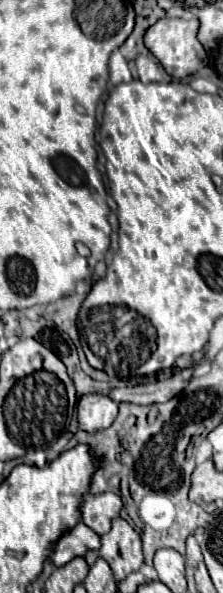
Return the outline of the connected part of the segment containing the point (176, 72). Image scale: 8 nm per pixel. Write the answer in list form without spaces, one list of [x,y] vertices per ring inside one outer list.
[[[161,18],[155,26],[151,26],[145,34],[145,46],[151,54],[161,62],[165,72],[172,78],[182,80],[195,74],[199,68],[207,66],[207,54],[197,40],[199,20],[183,20],[183,18]]]

